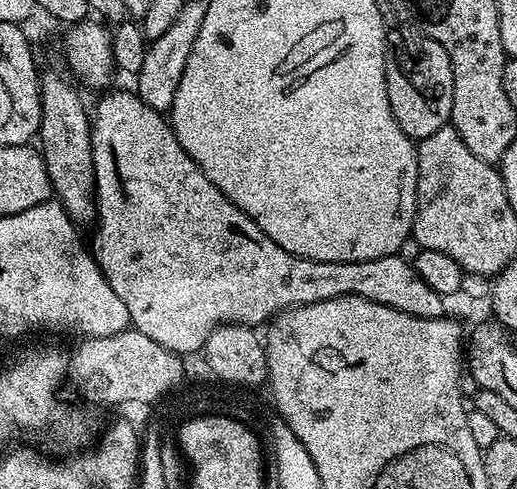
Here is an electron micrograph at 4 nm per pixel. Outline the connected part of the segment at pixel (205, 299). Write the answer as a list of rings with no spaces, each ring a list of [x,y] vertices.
[[[110,89],[105,92],[106,95],[102,100],[99,101],[95,107],[92,107],[92,126],[90,128],[90,140],[92,141],[92,157],[94,158],[94,189],[96,192],[96,224],[98,223],[98,228],[94,231],[94,247],[92,243],[92,254],[94,259],[98,262],[99,269],[102,270],[106,275],[106,280],[108,285],[112,287],[116,293],[116,297],[120,297],[120,301],[124,301],[124,305],[128,305],[128,317],[130,318],[132,327],[139,330],[140,333],[144,333],[145,336],[150,337],[152,341],[159,342],[164,349],[168,351],[173,351],[175,354],[181,357],[188,357],[193,351],[201,352],[205,348],[208,337],[215,331],[218,327],[222,326],[223,323],[240,323],[244,327],[257,328],[258,323],[265,324],[267,321],[274,318],[275,315],[280,311],[287,311],[289,307],[303,307],[304,305],[312,305],[316,301],[328,301],[329,299],[335,299],[336,297],[344,297],[345,295],[355,295],[356,297],[364,297],[368,301],[376,301],[380,305],[388,305],[392,309],[400,309],[404,313],[409,315],[415,315],[421,319],[440,319],[447,314],[446,303],[447,300],[436,294],[423,279],[418,276],[416,269],[414,268],[413,262],[409,258],[402,259],[401,254],[397,255],[385,255],[384,257],[376,257],[372,261],[312,261],[311,259],[305,259],[299,255],[290,255],[284,248],[280,245],[276,245],[276,241],[272,241],[272,237],[265,235],[262,230],[259,229],[252,220],[244,214],[242,210],[239,209],[235,203],[231,203],[230,200],[224,197],[224,193],[220,193],[220,189],[216,189],[216,185],[212,185],[212,181],[208,181],[206,174],[200,169],[200,165],[196,165],[196,161],[192,161],[192,157],[188,157],[188,153],[183,149],[180,144],[178,144],[178,138],[174,132],[174,128],[170,126],[169,118],[163,112],[157,111],[149,107],[145,101],[143,101],[137,93],[133,90],[130,91],[114,91],[115,89]]]

